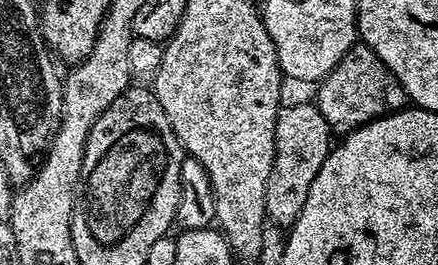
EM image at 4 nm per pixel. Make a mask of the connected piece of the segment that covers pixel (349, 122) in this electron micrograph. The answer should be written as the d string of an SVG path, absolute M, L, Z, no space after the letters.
M356 42L354 47L341 57L339 64L318 84L317 106L321 117L331 127L332 132L350 133L375 119L382 119L392 111L404 110L408 102L407 93L397 81L397 77L369 49L366 43Z

